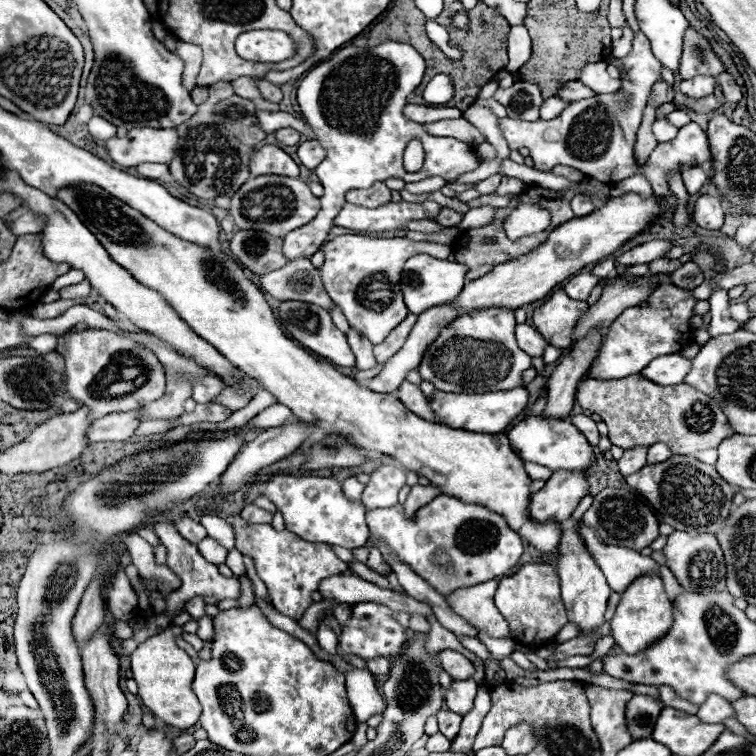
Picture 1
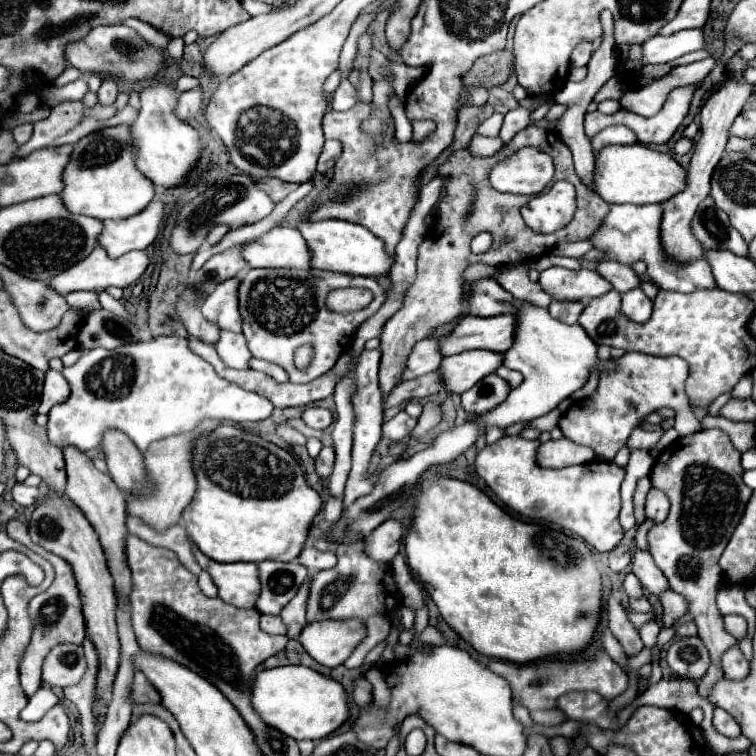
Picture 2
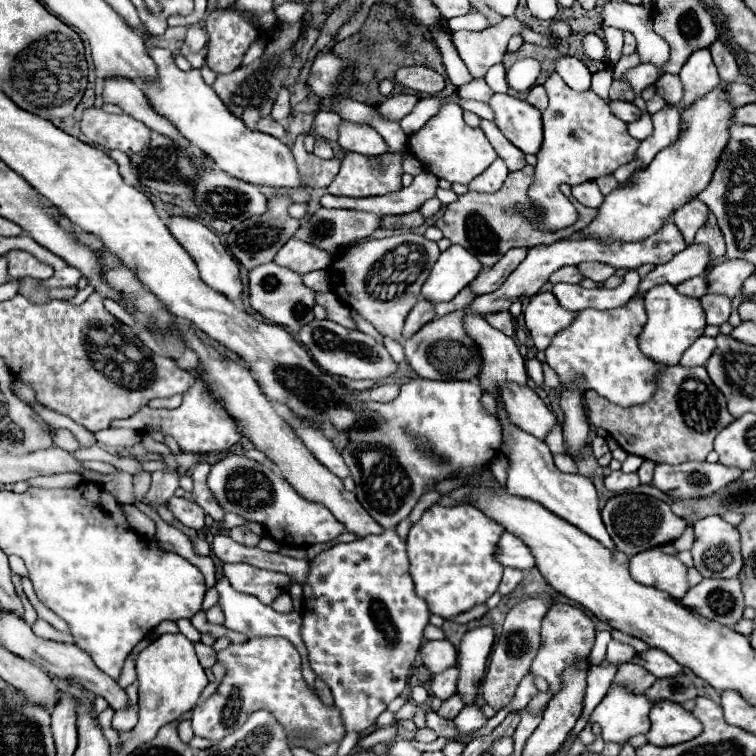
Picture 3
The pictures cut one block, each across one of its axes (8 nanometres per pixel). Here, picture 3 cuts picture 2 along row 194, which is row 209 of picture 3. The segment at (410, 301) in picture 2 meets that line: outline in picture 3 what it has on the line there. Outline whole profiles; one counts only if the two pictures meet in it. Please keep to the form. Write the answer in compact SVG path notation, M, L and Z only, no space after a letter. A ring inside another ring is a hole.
M524 166L518 172L510 172L506 182L502 184L502 188L494 194L480 194L480 192L466 192L462 196L458 196L456 202L446 206L444 216L434 224L436 228L440 228L444 232L444 238L448 238L454 244L464 246L468 252L472 252L474 256L480 258L484 268L490 268L492 264L496 264L500 260L500 256L504 256L504 252L508 252L510 248L518 248L518 246L538 246L538 244L552 244L560 238L568 238L572 236L576 230L586 228L596 216L598 216L598 208L586 208L580 202L576 202L570 194L570 186L562 184L560 190L566 198L570 198L570 202L576 206L578 210L578 220L574 226L562 228L558 232L538 232L534 230L526 218L516 210L516 206L528 204L528 196L526 190L534 180L534 168L532 166Z

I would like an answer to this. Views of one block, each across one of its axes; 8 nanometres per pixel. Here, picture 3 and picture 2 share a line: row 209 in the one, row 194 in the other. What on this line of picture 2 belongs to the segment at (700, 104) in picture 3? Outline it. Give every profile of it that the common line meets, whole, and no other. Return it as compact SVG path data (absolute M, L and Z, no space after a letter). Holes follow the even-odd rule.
M644 144L606 146L596 154L594 184L598 196L608 204L662 204L684 190L686 170L672 156L650 150Z

